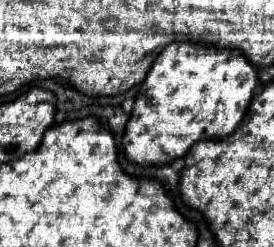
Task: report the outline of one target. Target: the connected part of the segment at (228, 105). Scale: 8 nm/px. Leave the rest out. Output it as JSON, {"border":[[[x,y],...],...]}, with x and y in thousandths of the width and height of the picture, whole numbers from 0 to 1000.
{"border":[[[701,170],[613,178],[496,381],[445,559],[460,648],[496,672],[628,664],[679,632],[715,575],[825,559],[883,494],[934,348],[934,275],[920,275],[876,202],[796,202]]]}

